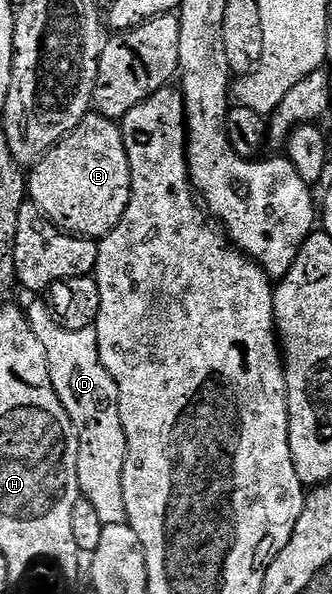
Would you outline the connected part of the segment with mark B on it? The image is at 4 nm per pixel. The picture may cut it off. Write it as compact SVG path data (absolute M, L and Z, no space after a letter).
M89 113L70 133L62 138L38 163L35 163L28 171L28 199L34 203L46 214L47 219L51 219L53 223L60 228L61 231L68 231L72 235L81 235L84 239L92 239L100 241L108 233L112 233L112 229L116 229L116 225L120 225L120 217L124 217L124 209L128 209L128 201L130 200L130 190L132 189L132 177L130 176L130 166L128 165L128 153L124 149L124 137L122 136L121 126L113 119L105 119L103 115L97 113Z

